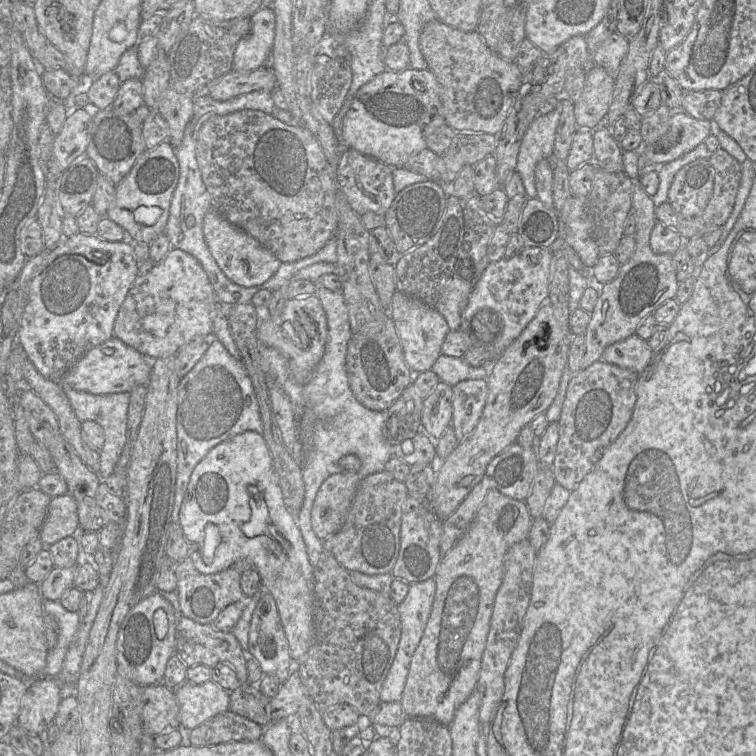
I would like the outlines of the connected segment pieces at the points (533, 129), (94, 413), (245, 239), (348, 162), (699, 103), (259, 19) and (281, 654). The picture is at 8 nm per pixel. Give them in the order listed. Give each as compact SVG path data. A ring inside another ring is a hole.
M560 106L557 107L550 113L545 115L537 116L530 124L520 146L516 172L521 177L523 186L525 188L526 196L531 199L537 198L536 184L535 184L535 167L538 162L543 159L549 159L553 155L555 134L560 119Z
M61 385L67 395L76 417L81 421L92 420L100 424L104 430L104 445L100 449L100 468L98 474L104 479L114 473L115 465L123 451L127 439L129 392L109 394L91 394Z
M213 207L203 223L206 243L222 272L235 284L243 287L261 285L269 280L280 267L281 261L266 247L243 229L231 224Z
M345 148L340 155L337 182L351 208L359 216L366 212L384 216L397 194L394 190L392 167L352 148Z
M683 91L682 110L698 120L711 121L721 105L722 91Z
M271 5L262 6L250 17L251 29L237 44L233 69L255 70L269 60L275 37L276 18Z
M264 591L253 612L249 651L264 674L285 682L295 667L273 595Z

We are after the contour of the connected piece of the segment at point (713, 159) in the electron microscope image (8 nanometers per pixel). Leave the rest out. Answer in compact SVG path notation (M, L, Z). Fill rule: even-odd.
M720 147L709 157L709 161L715 170L714 187L712 196L700 215L685 217L676 212L669 202L665 202L655 208L657 222L672 228L684 240L701 237L713 229L722 228L733 210L742 176L741 164Z

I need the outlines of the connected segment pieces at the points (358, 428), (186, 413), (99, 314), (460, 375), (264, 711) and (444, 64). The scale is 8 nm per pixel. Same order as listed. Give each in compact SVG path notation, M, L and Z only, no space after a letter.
M319 284L314 295L317 295L325 311L328 335L323 357L315 367L309 383L299 384L293 379L287 359L279 350L260 346L262 370L274 383L282 387L293 408L304 406L313 413L314 451L302 463L305 495L303 505L295 515L309 562L313 567L323 552L323 542L314 533L311 525L312 506L322 483L332 474L344 471L339 460L345 455L354 454L360 459L361 467L357 472L360 479L383 471L386 462L392 457L392 445L384 435L387 411L367 409L356 400L349 386L346 352L352 332L343 293L333 292Z
M217 339L180 380L178 391L177 475L172 523L179 523L181 505L196 465L217 444L246 431L262 434L263 423L252 381L241 360L235 359Z
M76 234L63 238L51 248L48 258L35 272L29 299L18 331L19 341L28 359L47 379L60 382L71 368L92 348L113 335L114 323L126 295L138 276L138 265L131 239L109 241L97 234Z
M441 354L430 371L437 374L440 381L454 386L463 380L487 380L490 368L489 366L473 367L468 365L462 358Z
M241 684L230 692L229 710L265 728L273 723L270 700L259 690L257 685Z
M439 19L424 25L419 47L439 84L445 124L454 130L498 135L523 81L517 64L492 51L477 31L463 32Z

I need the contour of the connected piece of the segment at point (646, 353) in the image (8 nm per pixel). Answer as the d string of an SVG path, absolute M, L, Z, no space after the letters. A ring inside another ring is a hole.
M634 334L608 346L601 359L640 374L650 363L652 356L653 351L647 341Z

